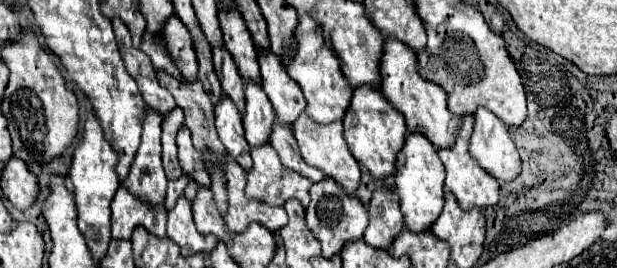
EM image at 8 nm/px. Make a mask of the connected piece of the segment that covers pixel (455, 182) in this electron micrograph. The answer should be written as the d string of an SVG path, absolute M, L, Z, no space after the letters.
M464 115L464 123L462 123L462 129L460 129L460 133L458 133L458 139L456 139L454 147L438 151L438 157L440 157L440 161L444 163L444 169L446 169L444 189L450 191L450 193L456 197L460 209L464 209L464 211L468 211L468 209L472 209L472 207L482 207L482 209L484 209L484 207L496 205L496 203L498 203L498 191L500 191L498 181L496 181L494 177L486 175L486 171L482 171L482 169L474 163L474 159L470 159L470 155L468 155L468 143L470 143L472 125L474 125L472 115Z

